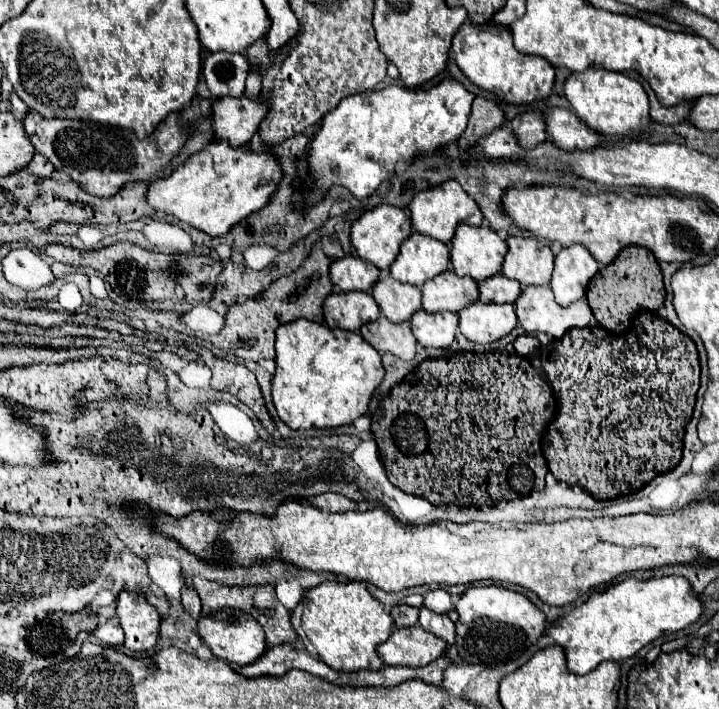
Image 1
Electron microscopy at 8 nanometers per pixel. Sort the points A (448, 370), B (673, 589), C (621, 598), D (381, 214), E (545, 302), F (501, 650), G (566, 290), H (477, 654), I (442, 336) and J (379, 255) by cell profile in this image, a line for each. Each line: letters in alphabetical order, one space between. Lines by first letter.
A
B C
D J
E
F H
G
I

